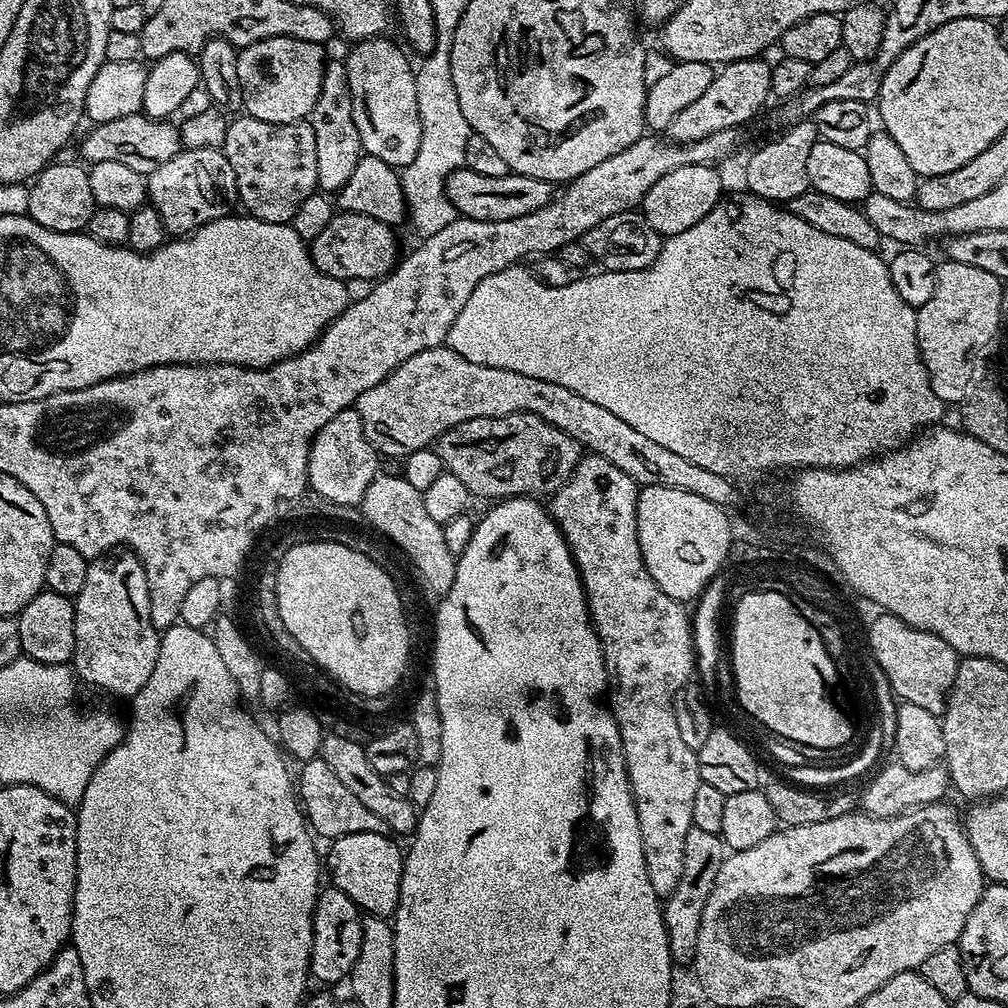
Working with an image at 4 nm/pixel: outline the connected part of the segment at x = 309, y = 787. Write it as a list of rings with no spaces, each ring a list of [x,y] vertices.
[[[319,758],[303,761],[298,772],[298,799],[304,809],[305,817],[317,837],[325,836],[325,841],[331,842],[346,834],[374,834],[389,835],[390,830],[378,814],[371,812],[364,803],[353,794],[326,762]]]

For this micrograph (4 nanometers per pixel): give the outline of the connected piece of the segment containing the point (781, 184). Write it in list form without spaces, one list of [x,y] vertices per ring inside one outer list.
[[[812,118],[797,120],[795,124],[787,125],[783,130],[785,132],[777,140],[762,145],[744,164],[747,191],[751,195],[773,202],[787,202],[798,198],[798,194],[809,191],[806,161],[810,158],[810,149],[818,139],[816,121]]]

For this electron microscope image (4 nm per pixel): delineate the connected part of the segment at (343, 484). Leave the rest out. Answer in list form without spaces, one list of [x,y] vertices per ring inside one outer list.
[[[355,407],[344,408],[312,439],[308,454],[308,488],[330,502],[359,505],[366,494],[366,486],[378,475],[376,460],[378,453],[366,438],[366,430],[362,430],[362,418],[358,418]]]

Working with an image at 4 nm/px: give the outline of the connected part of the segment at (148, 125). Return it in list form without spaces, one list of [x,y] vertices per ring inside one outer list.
[[[143,114],[114,118],[114,122],[92,124],[80,144],[80,152],[89,165],[98,162],[123,162],[130,170],[153,172],[162,162],[170,162],[182,150],[180,129],[168,120],[154,120]]]

